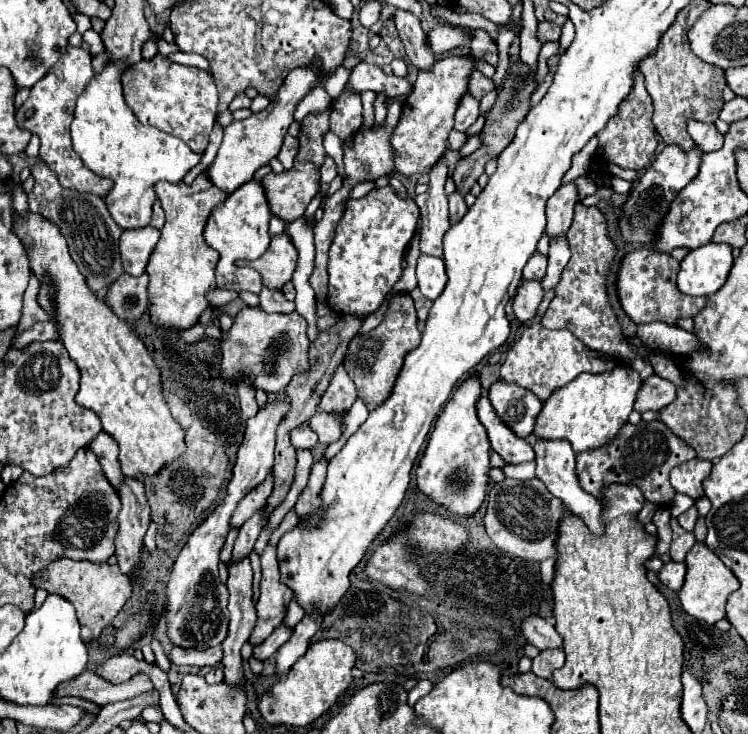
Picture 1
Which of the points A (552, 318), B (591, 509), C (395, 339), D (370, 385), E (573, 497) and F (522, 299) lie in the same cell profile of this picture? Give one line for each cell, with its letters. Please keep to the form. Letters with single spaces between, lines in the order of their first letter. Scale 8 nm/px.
A
B E
C D
F

